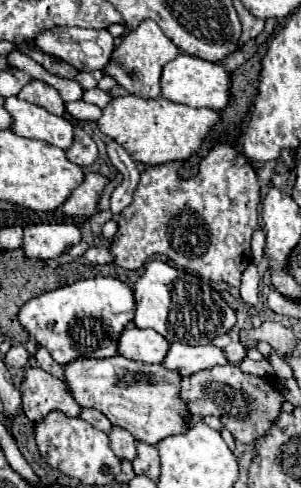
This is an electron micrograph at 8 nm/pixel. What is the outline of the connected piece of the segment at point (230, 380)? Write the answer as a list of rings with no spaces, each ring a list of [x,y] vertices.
[[[233,365],[213,367],[207,371],[199,371],[189,377],[183,377],[179,397],[191,415],[219,417],[221,423],[231,431],[231,435],[237,441],[249,443],[249,445],[253,445],[257,437],[265,435],[265,431],[271,427],[271,421],[279,415],[281,403],[285,401],[285,397],[277,391],[275,381],[271,383],[269,379],[247,375]]]

